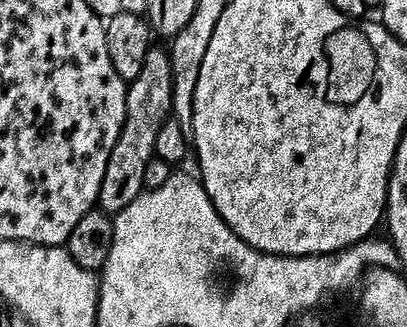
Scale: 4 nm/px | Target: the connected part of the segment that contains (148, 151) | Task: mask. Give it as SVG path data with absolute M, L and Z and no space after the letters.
M154 45L142 61L142 73L127 84L126 117L122 133L110 149L110 161L106 161L106 173L102 173L102 185L96 198L99 210L115 213L126 209L134 197L145 190L143 175L146 173L146 161L154 157L154 137L158 129L169 119L172 113L172 73L170 57L163 46Z

